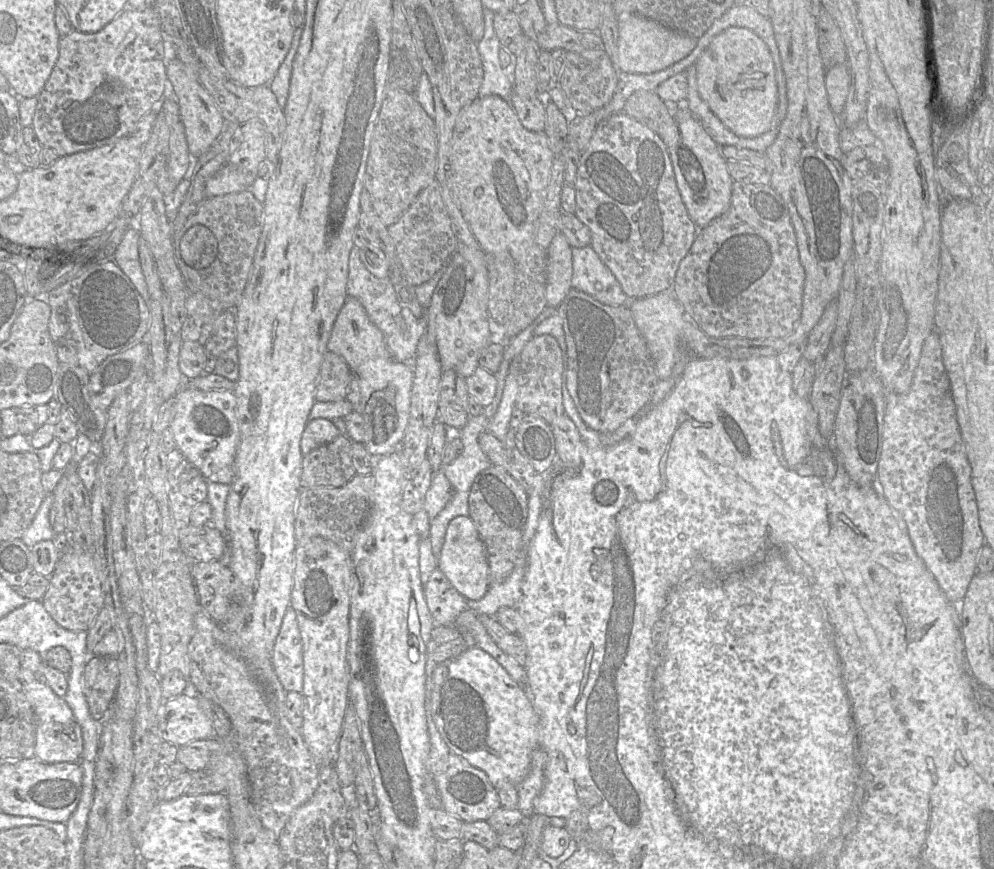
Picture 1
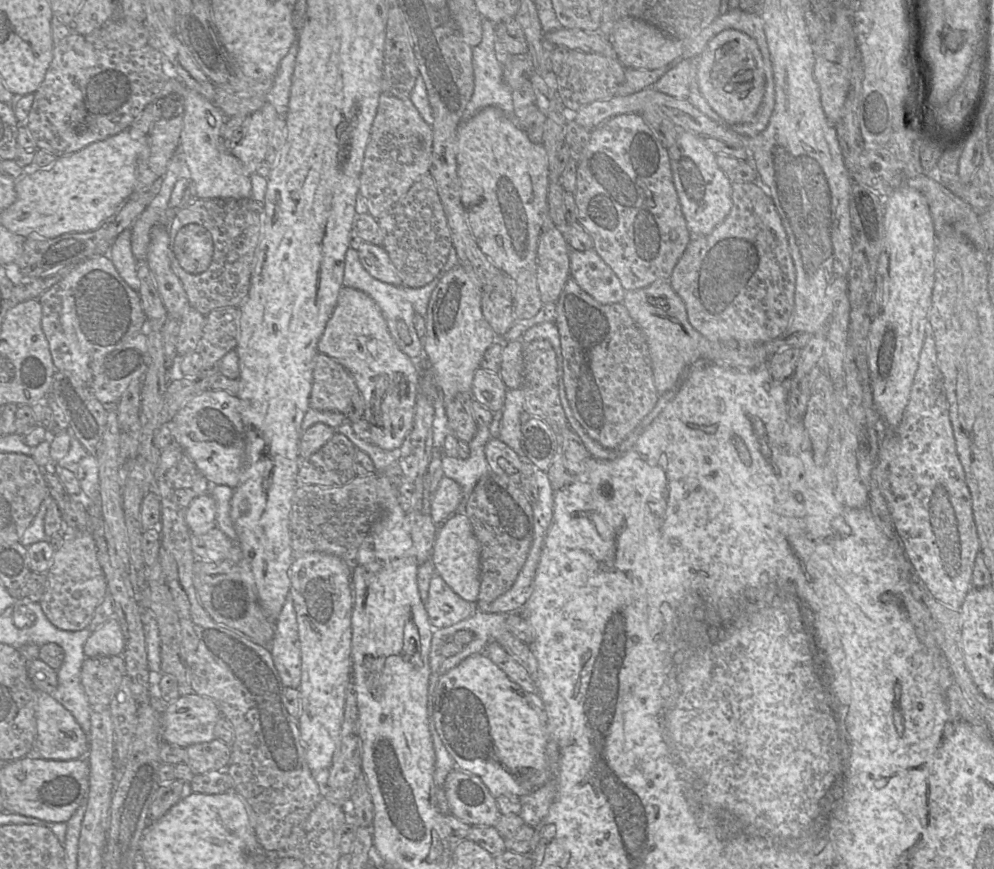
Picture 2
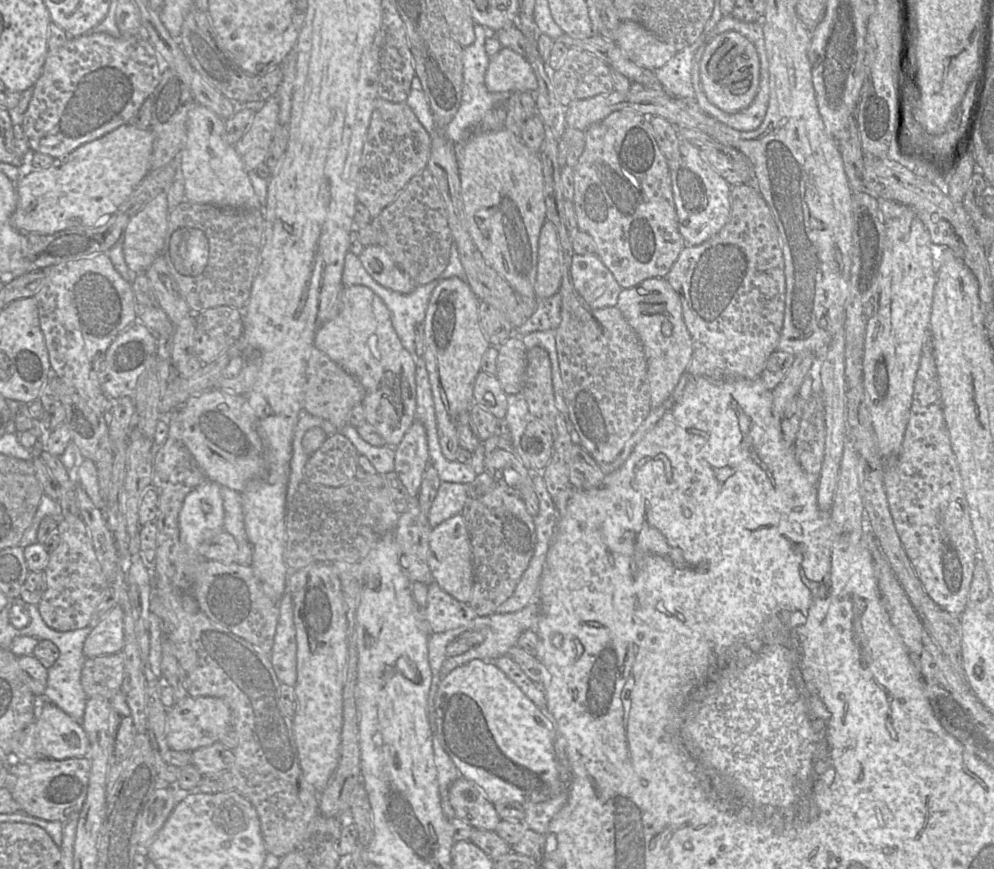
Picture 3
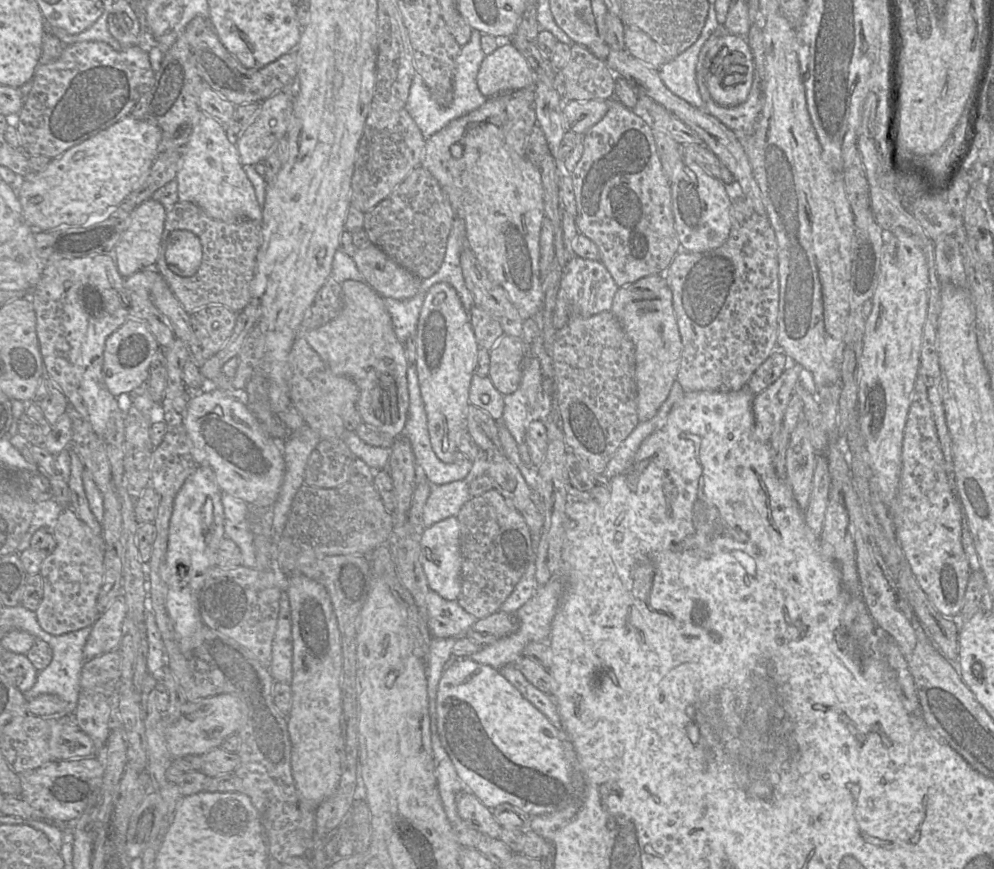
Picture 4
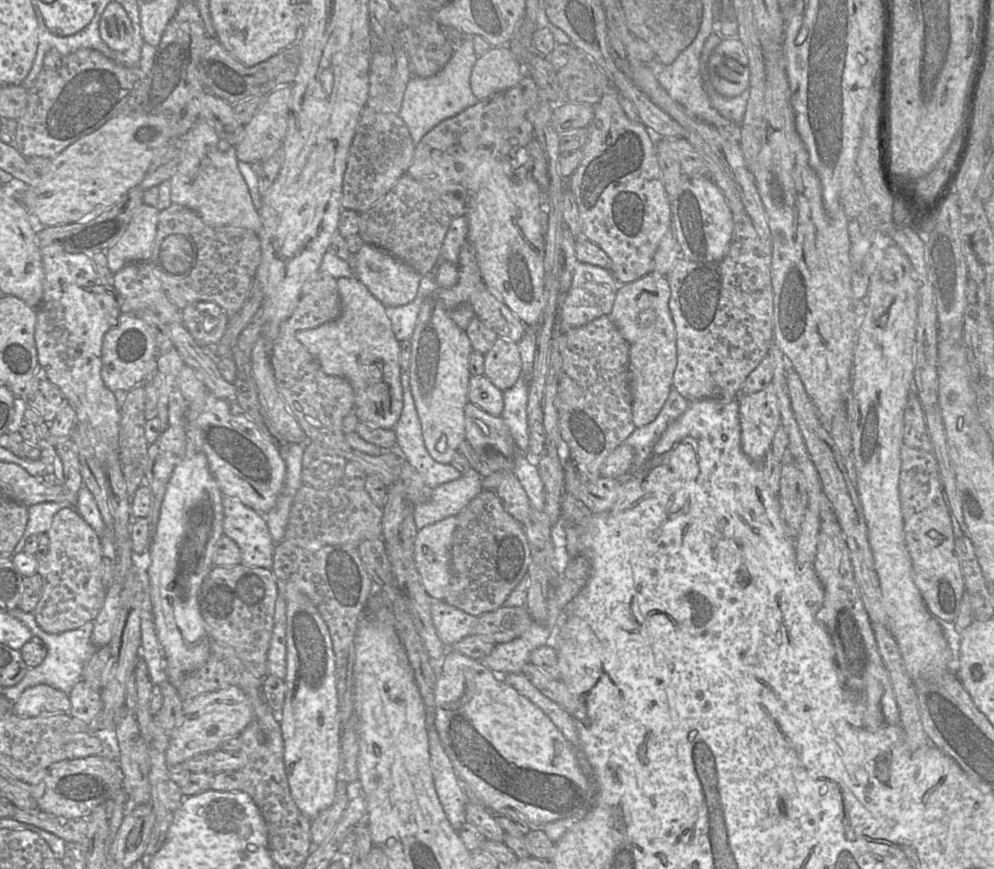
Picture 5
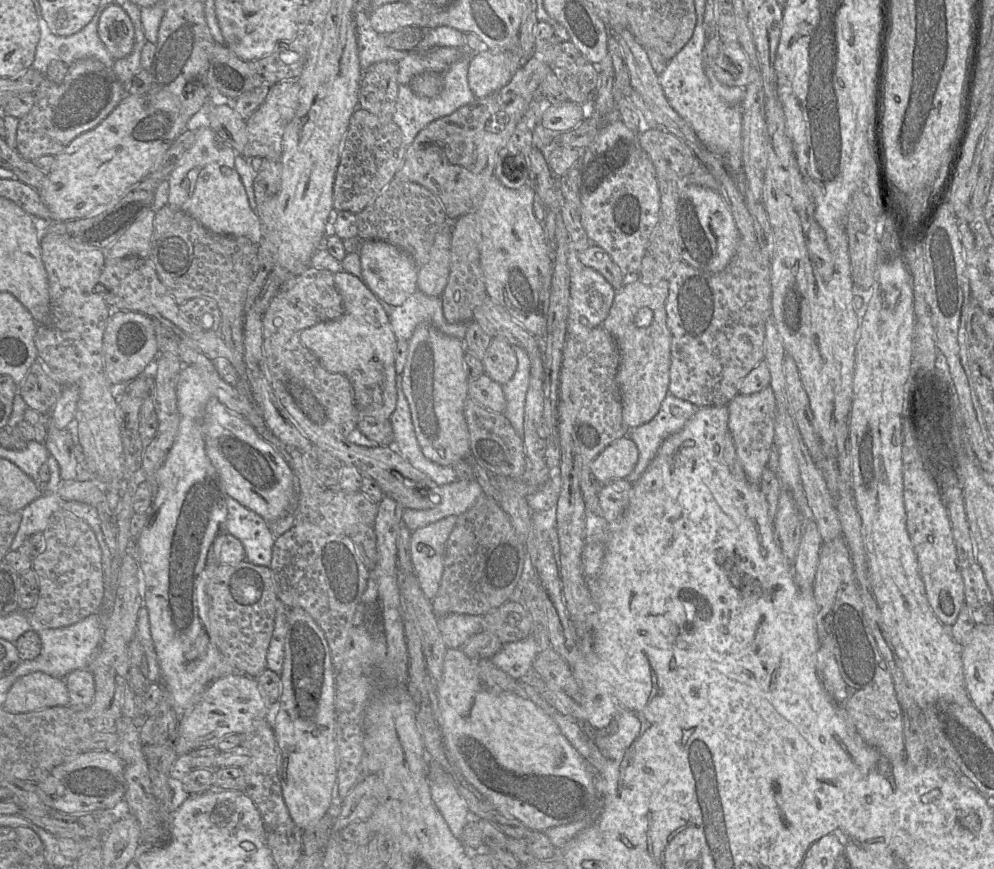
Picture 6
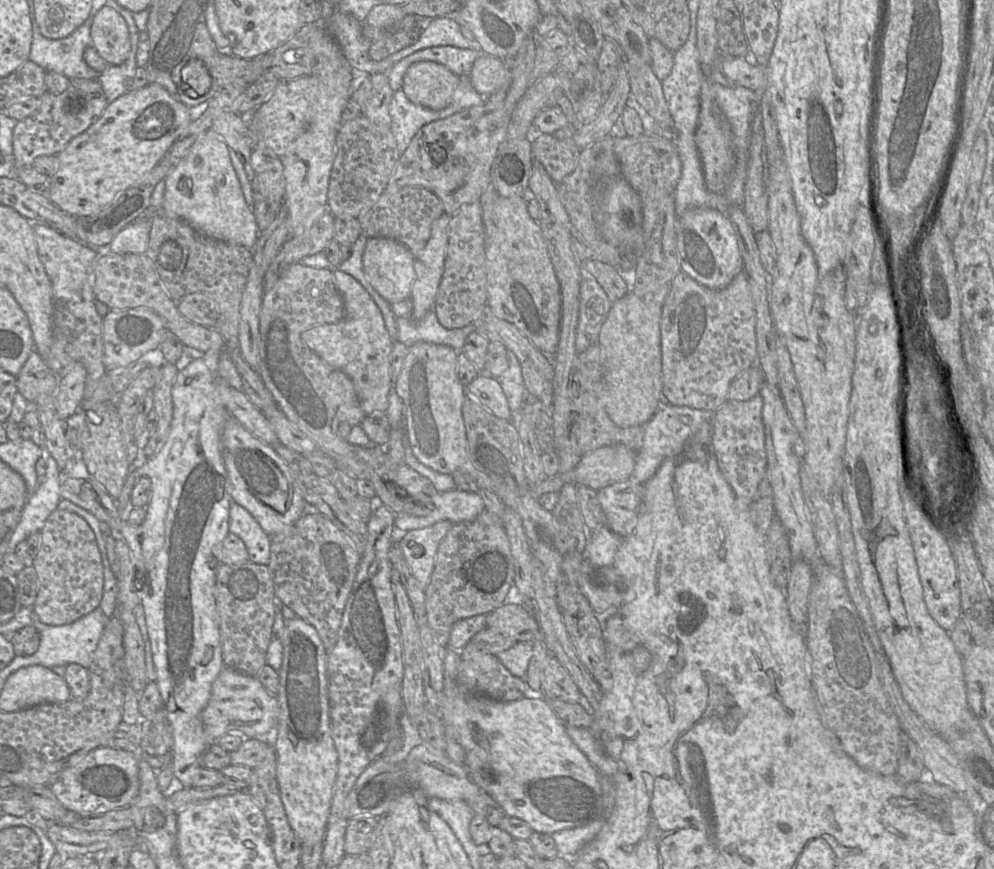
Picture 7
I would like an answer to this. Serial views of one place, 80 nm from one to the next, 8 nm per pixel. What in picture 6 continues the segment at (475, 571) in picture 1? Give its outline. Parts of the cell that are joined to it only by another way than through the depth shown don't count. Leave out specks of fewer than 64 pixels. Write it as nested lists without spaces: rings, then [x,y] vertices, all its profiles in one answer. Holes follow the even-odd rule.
[[[447,516],[411,534],[411,562],[421,590],[429,600],[439,589],[446,542],[456,522],[457,516]]]

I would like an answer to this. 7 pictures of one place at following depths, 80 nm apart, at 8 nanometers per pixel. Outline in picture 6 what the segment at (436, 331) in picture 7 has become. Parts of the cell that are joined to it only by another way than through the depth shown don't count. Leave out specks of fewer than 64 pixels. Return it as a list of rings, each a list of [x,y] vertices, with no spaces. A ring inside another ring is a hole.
[[[416,290],[403,304],[394,306],[387,314],[397,340],[409,341],[421,323],[428,323],[437,330],[459,340],[465,338],[473,320],[450,324],[443,315],[440,296],[428,296]]]

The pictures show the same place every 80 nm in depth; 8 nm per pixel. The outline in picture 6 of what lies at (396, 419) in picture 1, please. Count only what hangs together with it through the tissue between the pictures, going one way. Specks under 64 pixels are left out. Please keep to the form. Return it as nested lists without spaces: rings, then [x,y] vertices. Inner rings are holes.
[[[342,271],[334,274],[334,282],[343,300],[344,314],[334,321],[321,322],[302,330],[299,338],[327,371],[341,373],[349,379],[360,419],[389,420],[397,403],[397,338],[389,317],[362,279]]]

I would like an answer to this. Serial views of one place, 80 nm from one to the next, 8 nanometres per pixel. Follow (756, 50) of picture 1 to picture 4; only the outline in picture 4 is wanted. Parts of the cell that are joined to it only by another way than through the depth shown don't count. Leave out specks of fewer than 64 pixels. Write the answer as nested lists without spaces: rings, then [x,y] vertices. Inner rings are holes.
[[[725,32],[707,52],[704,78],[712,99],[719,105],[734,107],[743,103],[751,91],[755,73],[753,53],[746,38]]]

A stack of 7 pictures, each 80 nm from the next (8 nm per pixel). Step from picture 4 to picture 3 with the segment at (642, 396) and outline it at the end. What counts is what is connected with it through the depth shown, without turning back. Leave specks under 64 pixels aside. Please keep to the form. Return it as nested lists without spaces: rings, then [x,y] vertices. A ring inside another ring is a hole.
[[[650,278],[620,292],[616,307],[638,335],[647,361],[647,382],[651,408],[663,404],[672,394],[692,357],[692,340],[682,315],[678,294],[666,278]]]

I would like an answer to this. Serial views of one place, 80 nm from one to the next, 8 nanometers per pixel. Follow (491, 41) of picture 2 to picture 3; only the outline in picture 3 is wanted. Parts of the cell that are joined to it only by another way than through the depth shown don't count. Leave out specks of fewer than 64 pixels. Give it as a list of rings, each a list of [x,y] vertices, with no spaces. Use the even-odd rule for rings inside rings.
[[[475,23],[475,41],[463,50],[463,90],[460,107],[446,127],[446,136],[455,144],[465,141],[475,133],[500,130],[505,126],[507,114],[497,107],[505,105],[513,92],[490,92],[485,85],[485,74],[490,57],[485,50],[487,29]]]

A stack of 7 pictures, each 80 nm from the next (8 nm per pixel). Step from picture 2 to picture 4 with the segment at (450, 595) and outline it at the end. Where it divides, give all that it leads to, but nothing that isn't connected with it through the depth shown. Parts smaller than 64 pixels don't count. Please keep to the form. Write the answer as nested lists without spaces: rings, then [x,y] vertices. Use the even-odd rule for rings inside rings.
[[[433,590],[425,599],[427,626],[434,638],[461,637],[477,618],[462,608],[456,600],[446,600]]]

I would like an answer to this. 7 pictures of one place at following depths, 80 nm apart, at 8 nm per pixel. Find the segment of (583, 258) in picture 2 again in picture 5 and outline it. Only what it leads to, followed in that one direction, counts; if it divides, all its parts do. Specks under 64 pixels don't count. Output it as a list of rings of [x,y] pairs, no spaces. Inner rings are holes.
[[[577,261],[568,292],[562,296],[558,308],[557,321],[561,332],[585,325],[596,318],[609,315],[619,288],[613,274],[602,267]]]

